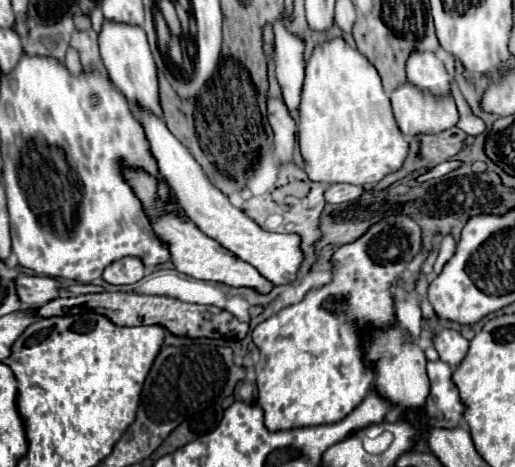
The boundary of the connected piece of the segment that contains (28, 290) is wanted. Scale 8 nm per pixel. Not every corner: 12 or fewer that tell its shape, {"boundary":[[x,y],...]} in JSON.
{"boundary":[[16,279],[22,309],[42,307],[62,291],[56,279]]}

